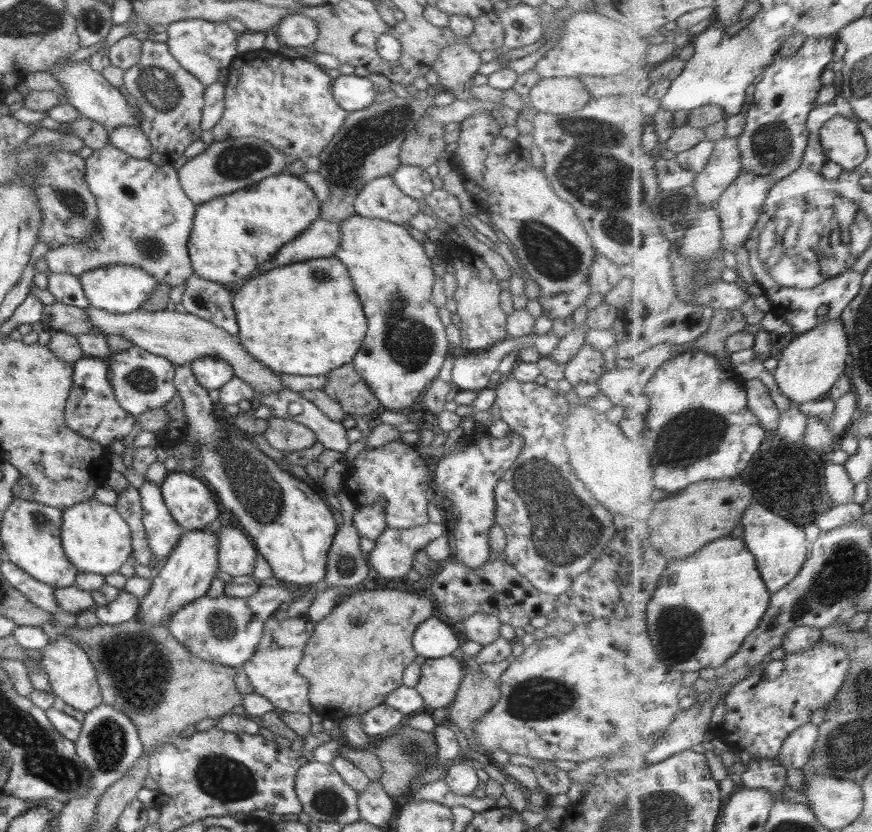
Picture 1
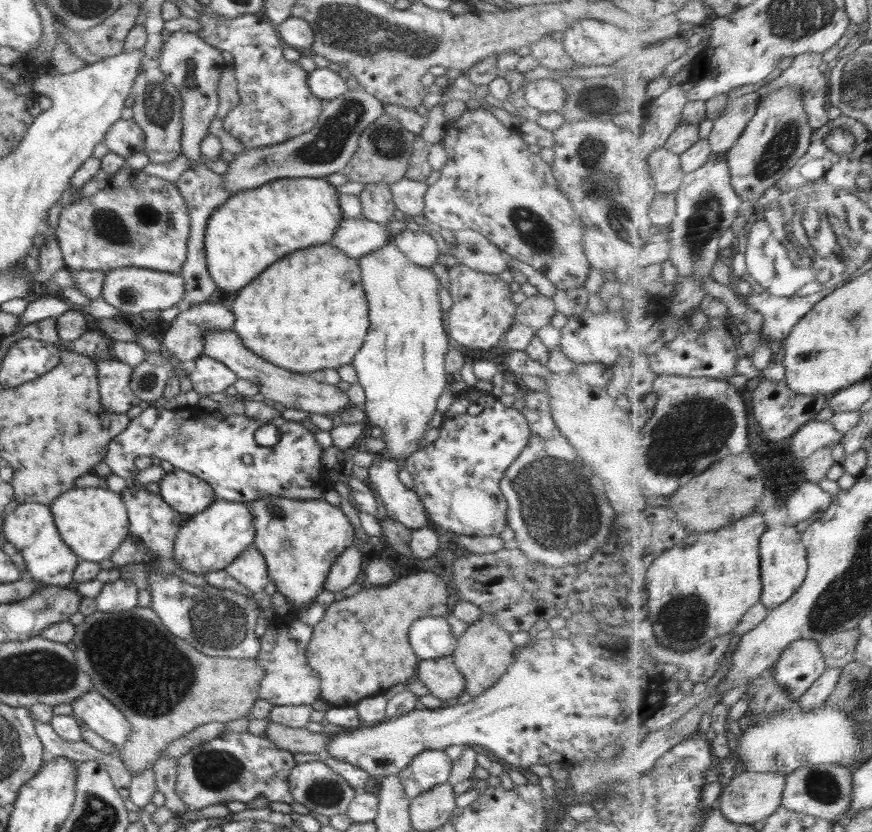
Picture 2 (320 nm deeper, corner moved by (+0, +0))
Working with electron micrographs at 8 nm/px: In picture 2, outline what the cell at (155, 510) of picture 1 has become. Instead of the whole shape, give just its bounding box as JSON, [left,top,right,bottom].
[148,563,263,659]

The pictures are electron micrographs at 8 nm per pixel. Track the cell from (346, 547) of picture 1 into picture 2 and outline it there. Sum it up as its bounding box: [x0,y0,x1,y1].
[324,543,364,597]

